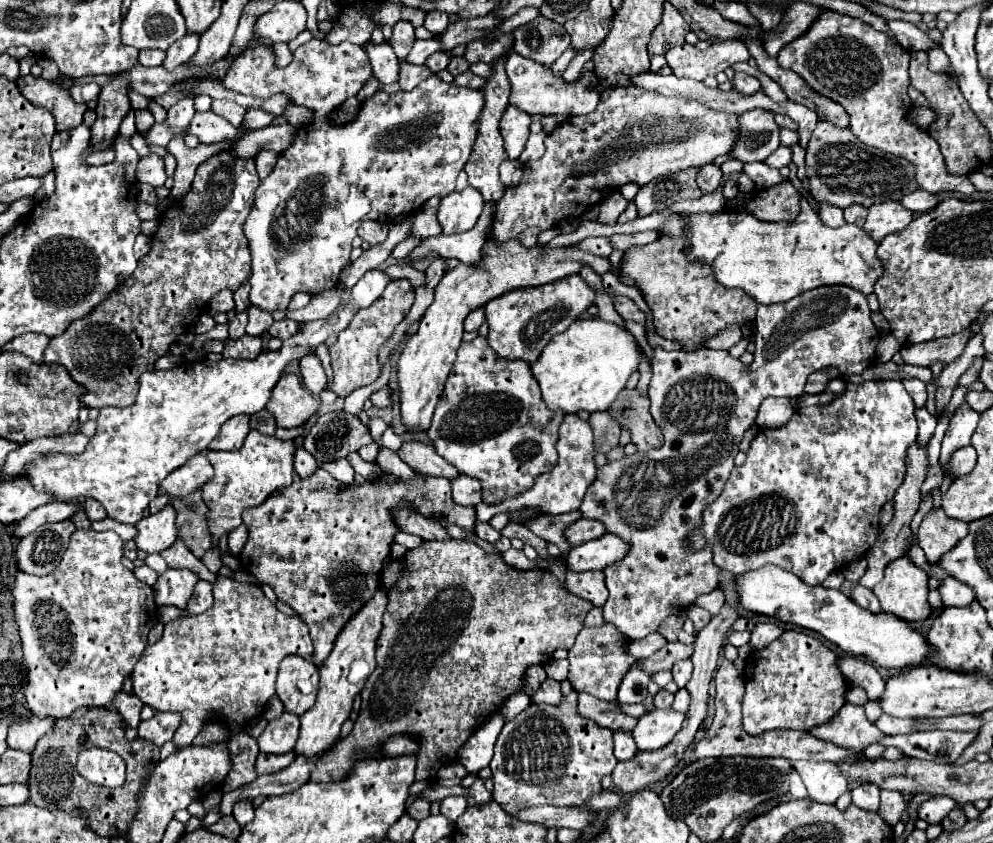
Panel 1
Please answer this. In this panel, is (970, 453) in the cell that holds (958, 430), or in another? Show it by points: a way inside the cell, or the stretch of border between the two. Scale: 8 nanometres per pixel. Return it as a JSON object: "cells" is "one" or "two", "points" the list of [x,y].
{"cells":"two","points":[[959,477],[950,470],[950,460],[952,459],[954,452],[957,452],[960,448],[963,448],[964,446],[971,445]]}

